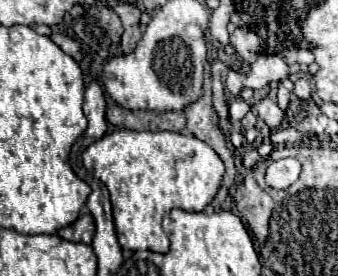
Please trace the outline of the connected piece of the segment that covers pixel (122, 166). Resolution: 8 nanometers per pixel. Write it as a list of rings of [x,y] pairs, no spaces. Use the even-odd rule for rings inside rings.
[[[115,129],[105,137],[97,139],[89,149],[83,153],[85,169],[103,181],[111,193],[113,203],[113,219],[117,229],[117,239],[123,249],[129,251],[155,251],[167,253],[170,247],[168,236],[161,227],[163,215],[171,209],[185,209],[185,211],[203,211],[217,195],[221,187],[221,179],[225,173],[225,165],[221,157],[203,141],[193,135],[171,133],[171,131],[129,131],[129,129]]]

